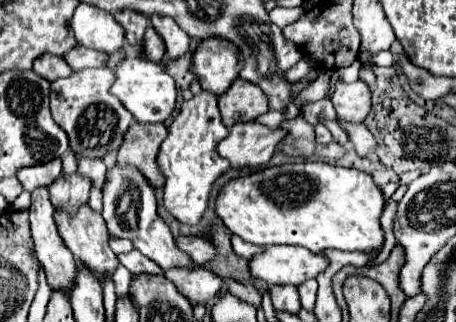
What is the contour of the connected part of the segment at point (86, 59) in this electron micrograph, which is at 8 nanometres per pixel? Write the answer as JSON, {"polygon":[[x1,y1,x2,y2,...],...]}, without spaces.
{"polygon":[[77,45,75,49,71,49,73,53,67,53,67,65,73,69,73,71,81,71,85,67,103,67,105,61,107,61,107,55,105,53,99,53,99,51,91,51,91,49,85,49,83,45]]}

